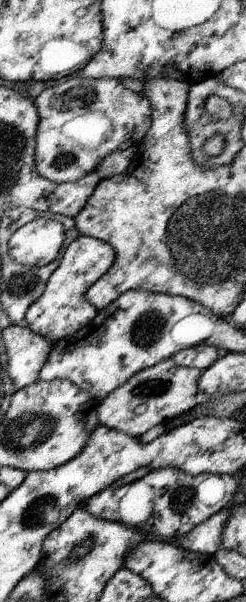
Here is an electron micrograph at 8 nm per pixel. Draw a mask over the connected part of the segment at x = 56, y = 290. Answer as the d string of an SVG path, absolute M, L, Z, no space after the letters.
M80 235L72 242L62 260L59 270L51 276L42 298L27 310L28 328L37 335L46 337L52 344L70 339L88 327L98 316L98 310L88 299L87 292L100 278L111 270L116 252L108 241Z

